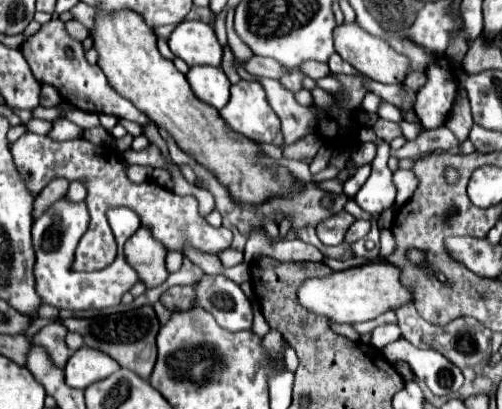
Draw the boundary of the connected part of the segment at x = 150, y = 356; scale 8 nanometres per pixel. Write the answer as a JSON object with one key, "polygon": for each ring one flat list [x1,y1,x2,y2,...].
{"polygon":[[145,305,141,309,133,309,133,311,125,311,125,313,101,315,101,317,93,317,93,319,73,319,71,317,71,319,65,319,63,323,69,331,81,333,87,347,107,353,121,367,131,369,141,379,149,379,149,375,155,367,155,359,157,359,155,337,157,337,157,331,161,327,151,305]]}

